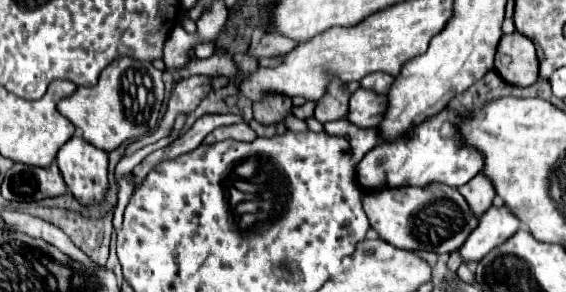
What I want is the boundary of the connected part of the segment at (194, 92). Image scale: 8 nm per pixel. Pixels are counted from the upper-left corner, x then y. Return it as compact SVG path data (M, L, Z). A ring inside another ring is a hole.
M190 76L186 80L180 80L174 86L174 90L172 90L172 98L168 102L168 110L166 110L166 114L164 114L158 130L152 132L152 134L148 134L148 136L144 136L144 138L140 138L140 140L136 140L136 142L132 142L126 148L126 152L134 152L134 150L138 150L138 148L142 148L146 144L158 142L160 138L168 136L174 126L174 118L180 112L184 112L184 114L192 112L200 104L200 100L204 100L208 96L208 92L212 90L210 82L212 82L210 76Z

